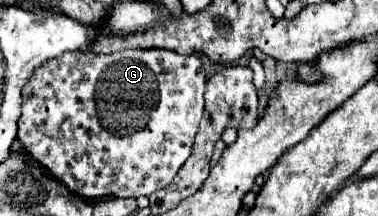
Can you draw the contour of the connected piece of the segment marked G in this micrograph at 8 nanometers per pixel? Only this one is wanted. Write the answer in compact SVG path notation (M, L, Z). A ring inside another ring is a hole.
M133 49L133 51L111 53L111 55L97 55L89 51L65 51L61 57L49 59L41 67L37 67L37 71L33 73L33 79L29 79L29 83L25 85L17 139L21 141L23 149L39 165L47 167L63 185L69 187L69 191L73 191L79 197L85 197L85 199L99 199L107 195L109 197L139 197L139 195L149 197L151 193L167 187L177 175L179 167L189 159L199 121L203 117L203 93L205 93L205 71L203 71L203 61L199 55L179 55L179 53L163 51L163 49L149 49L149 51Z

